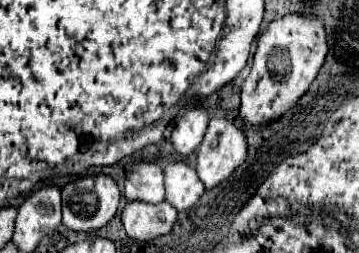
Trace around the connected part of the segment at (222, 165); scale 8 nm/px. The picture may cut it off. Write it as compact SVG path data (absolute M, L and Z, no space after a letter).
M213 118L197 152L197 174L205 188L215 188L245 160L247 138L241 126Z

